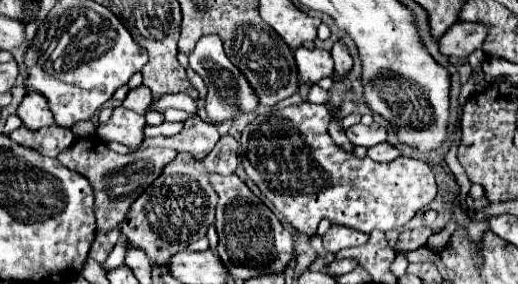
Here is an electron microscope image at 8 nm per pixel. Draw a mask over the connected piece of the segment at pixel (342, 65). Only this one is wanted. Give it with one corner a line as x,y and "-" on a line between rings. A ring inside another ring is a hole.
337,42
337,44
333,46
331,54
333,54
333,60
335,60
335,74
339,74
339,76
345,74
345,72
351,68
351,64
353,64
347,48
345,48
341,42

